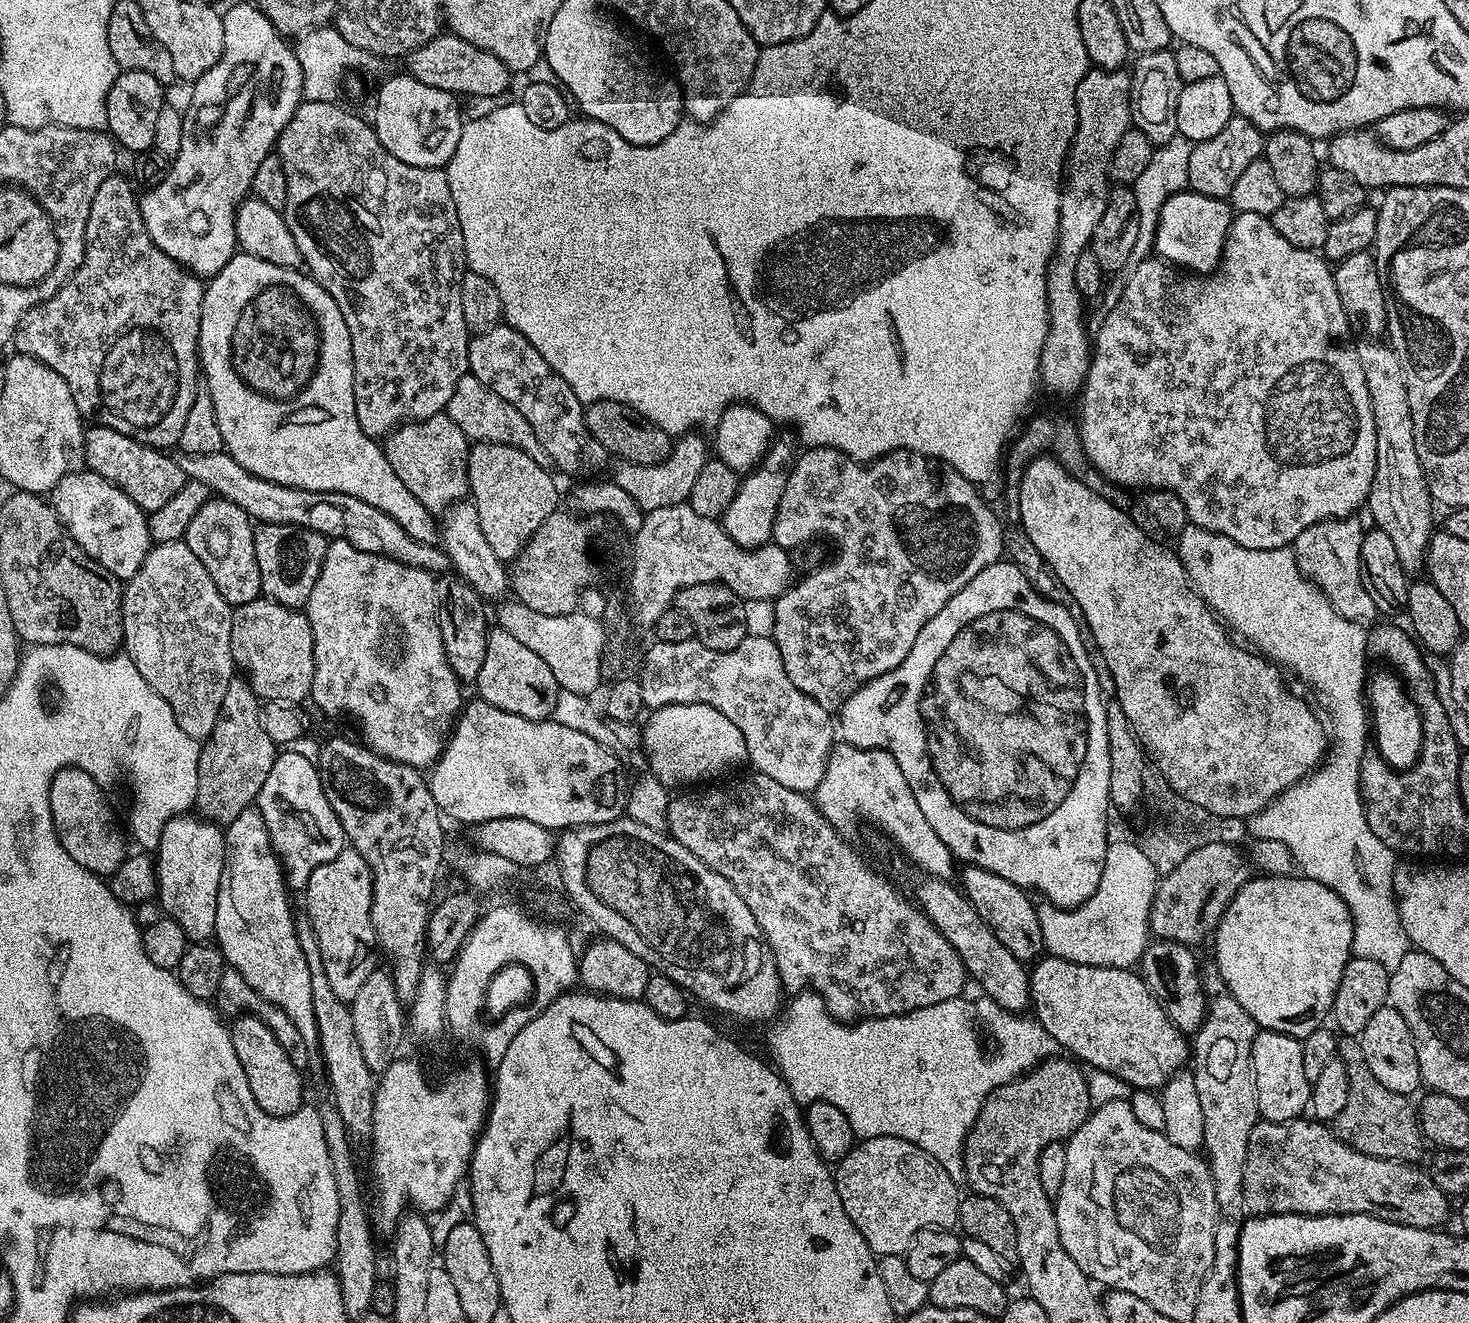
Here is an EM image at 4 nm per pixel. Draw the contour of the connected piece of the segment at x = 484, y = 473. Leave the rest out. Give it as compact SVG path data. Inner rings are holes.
M476 442L468 450L468 490L472 504L478 510L478 522L482 526L482 534L488 545L494 549L494 554L505 562L511 562L524 548L524 543L532 539L534 530L550 518L550 514L558 511L556 504L560 500L560 492L552 481L553 473L545 465L534 462L530 454L518 450L514 446L486 442Z

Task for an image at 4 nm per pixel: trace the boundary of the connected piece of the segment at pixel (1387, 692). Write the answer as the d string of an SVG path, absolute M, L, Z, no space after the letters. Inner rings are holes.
M1391 670L1371 673L1366 684L1366 708L1370 713L1370 736L1375 751L1391 768L1403 770L1411 768L1420 758L1422 722L1417 701L1408 695L1403 680Z

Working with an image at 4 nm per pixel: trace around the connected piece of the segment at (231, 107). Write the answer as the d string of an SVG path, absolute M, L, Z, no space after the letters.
M255 3L236 4L233 8L223 9L222 15L224 17L222 54L218 58L218 62L214 62L214 66L210 66L210 70L206 70L206 74L199 76L191 85L192 97L188 100L188 109L185 107L182 112L184 117L182 150L178 150L178 154L171 161L171 168L165 178L162 179L162 182L158 182L156 187L145 191L139 197L140 213L146 222L146 230L150 234L150 238L154 238L158 250L162 250L170 259L175 260L177 264L187 268L189 272L201 278L216 276L218 270L222 270L222 266L226 266L226 262L230 262L230 258L237 255L236 209L240 207L240 203L251 193L254 173L258 171L262 158L273 155L280 131L286 126L286 122L290 122L294 110L302 103L304 95L302 90L302 68L298 66L295 47L285 37L281 36L278 30L274 30L270 18L266 18L266 14L262 14L260 8Z

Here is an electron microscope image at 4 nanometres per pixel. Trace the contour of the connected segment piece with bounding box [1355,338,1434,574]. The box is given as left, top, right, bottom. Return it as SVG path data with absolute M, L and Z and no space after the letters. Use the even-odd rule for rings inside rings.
M1364 338L1361 344L1355 345L1356 357L1362 366L1362 374L1366 378L1366 390L1370 394L1370 406L1374 410L1374 430L1376 431L1376 465L1374 466L1374 482L1370 486L1370 494L1366 501L1366 512L1372 515L1371 523L1377 528L1386 530L1386 535L1394 541L1398 549L1398 562L1402 562L1402 570L1409 574L1425 567L1428 558L1428 543L1434 531L1432 525L1432 508L1434 501L1428 492L1428 483L1422 470L1422 462L1418 462L1418 450L1414 446L1414 418L1410 414L1410 394L1406 394L1406 374L1402 370L1402 362L1398 362L1398 354L1387 343L1376 338Z

